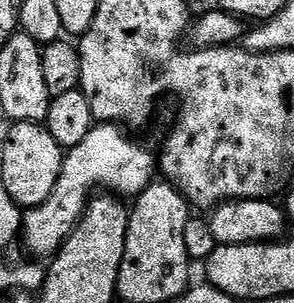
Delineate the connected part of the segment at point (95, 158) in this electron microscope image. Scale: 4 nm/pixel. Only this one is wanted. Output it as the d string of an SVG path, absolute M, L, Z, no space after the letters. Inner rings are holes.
M115 124L96 125L81 144L66 151L63 171L53 196L45 205L24 213L21 242L27 245L29 253L47 259L58 254L64 242L74 234L75 227L87 211L87 203L92 201L96 192L110 192L120 199L134 200L156 181L156 155L151 155L141 143L134 142L122 132L127 133Z

